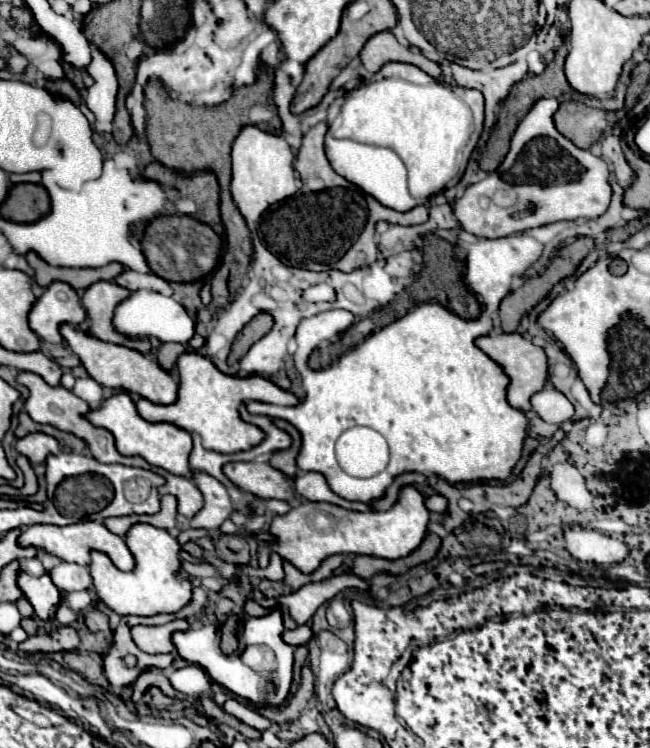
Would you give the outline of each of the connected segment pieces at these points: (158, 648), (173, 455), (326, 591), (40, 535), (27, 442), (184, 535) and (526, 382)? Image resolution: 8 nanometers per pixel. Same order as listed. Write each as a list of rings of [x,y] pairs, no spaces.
[[[174,619],[160,627],[132,627],[134,643],[146,653],[174,653],[176,647],[172,643],[174,631],[188,631],[188,623],[184,619]]]
[[[116,393],[108,399],[102,401],[98,409],[92,409],[86,419],[94,423],[96,427],[108,429],[116,437],[116,447],[122,455],[138,455],[146,459],[154,467],[162,467],[174,475],[182,475],[186,479],[192,479],[192,471],[188,465],[188,455],[192,451],[192,435],[184,429],[178,429],[170,423],[148,423],[144,421],[136,407],[134,401],[128,393]]]
[[[338,573],[338,575],[332,575],[330,579],[324,579],[322,583],[308,583],[306,587],[300,587],[298,591],[294,591],[290,595],[282,595],[278,599],[266,599],[264,597],[260,601],[260,605],[270,609],[270,607],[274,607],[274,603],[280,603],[280,605],[288,607],[290,617],[298,625],[304,625],[312,619],[312,615],[316,613],[316,609],[322,603],[326,603],[338,591],[348,589],[348,587],[368,589],[368,583],[364,579],[358,579],[358,575],[354,575],[354,573]]]
[[[82,521],[82,523],[74,523],[74,525],[66,525],[66,527],[56,527],[56,525],[32,525],[26,527],[22,531],[22,535],[18,537],[18,545],[20,547],[36,547],[42,549],[46,553],[52,553],[64,561],[72,561],[78,565],[88,567],[88,555],[92,549],[106,553],[114,565],[120,567],[120,571],[132,571],[134,569],[134,557],[128,551],[126,543],[122,537],[110,533],[102,523],[98,521]]]
[[[30,433],[16,443],[16,449],[24,457],[28,457],[30,463],[38,465],[38,463],[44,463],[48,455],[58,455],[60,453],[60,443],[50,435]]]
[[[186,529],[186,531],[182,531],[182,533],[178,535],[178,543],[184,545],[184,543],[196,541],[196,539],[200,539],[200,537],[208,537],[208,531],[206,531],[206,529]]]
[[[492,333],[486,337],[478,337],[476,345],[492,359],[496,361],[504,373],[510,377],[510,385],[508,385],[508,403],[514,409],[520,411],[530,411],[530,397],[538,391],[544,389],[544,383],[548,379],[548,363],[546,363],[546,355],[544,349],[534,345],[530,339],[518,335],[518,333]]]

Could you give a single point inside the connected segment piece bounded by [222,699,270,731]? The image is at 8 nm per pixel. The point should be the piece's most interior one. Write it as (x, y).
(246, 714)

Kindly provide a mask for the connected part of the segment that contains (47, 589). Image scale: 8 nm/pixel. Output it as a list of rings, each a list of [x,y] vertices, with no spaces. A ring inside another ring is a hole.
[[[24,571],[18,575],[18,585],[24,591],[26,599],[32,603],[36,617],[46,621],[50,619],[60,603],[60,591],[56,589],[56,585],[52,583],[50,575],[42,575],[42,577],[30,577]]]

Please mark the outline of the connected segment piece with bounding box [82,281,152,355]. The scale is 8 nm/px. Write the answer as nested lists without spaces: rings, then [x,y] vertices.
[[[114,281],[92,283],[82,295],[82,305],[84,305],[84,309],[88,313],[88,319],[90,319],[88,333],[94,335],[96,339],[106,341],[106,343],[124,345],[124,347],[130,347],[130,349],[134,349],[142,355],[148,355],[152,351],[150,341],[128,339],[128,337],[116,333],[114,327],[112,327],[112,315],[114,315],[116,305],[120,301],[124,301],[128,295],[130,295],[130,291],[126,291],[124,287],[120,287]]]

